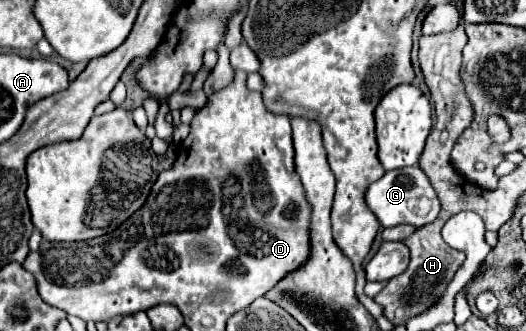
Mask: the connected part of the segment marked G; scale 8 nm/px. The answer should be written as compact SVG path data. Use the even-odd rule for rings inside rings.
M413 165L413 167L403 167L395 171L387 171L379 181L371 183L367 193L365 193L365 203L367 207L375 213L379 223L383 227L395 227L399 223L409 223L413 227L423 227L427 223L433 223L441 205L439 199L425 177L425 173Z

